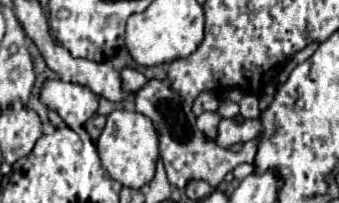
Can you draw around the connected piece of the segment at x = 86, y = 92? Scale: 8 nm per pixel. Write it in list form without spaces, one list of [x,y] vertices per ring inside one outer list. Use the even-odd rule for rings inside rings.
[[[45,80],[39,98],[73,130],[83,128],[83,124],[95,116],[99,100],[87,86],[63,80]]]

